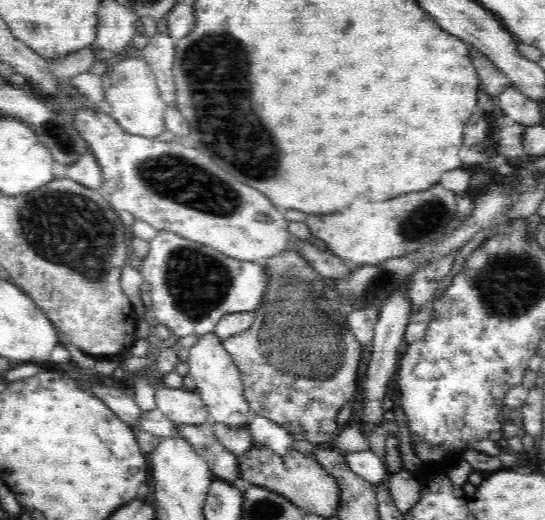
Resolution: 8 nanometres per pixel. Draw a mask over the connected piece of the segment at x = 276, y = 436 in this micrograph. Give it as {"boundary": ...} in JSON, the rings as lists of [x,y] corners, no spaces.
{"boundary":[[[251,415],[247,424],[250,429],[253,448],[270,449],[275,455],[287,455],[288,451],[292,449],[293,436],[278,423],[257,415]]]}

